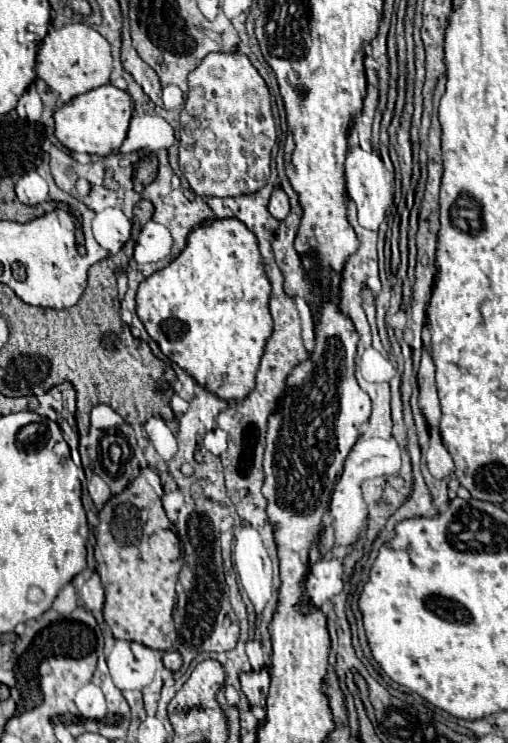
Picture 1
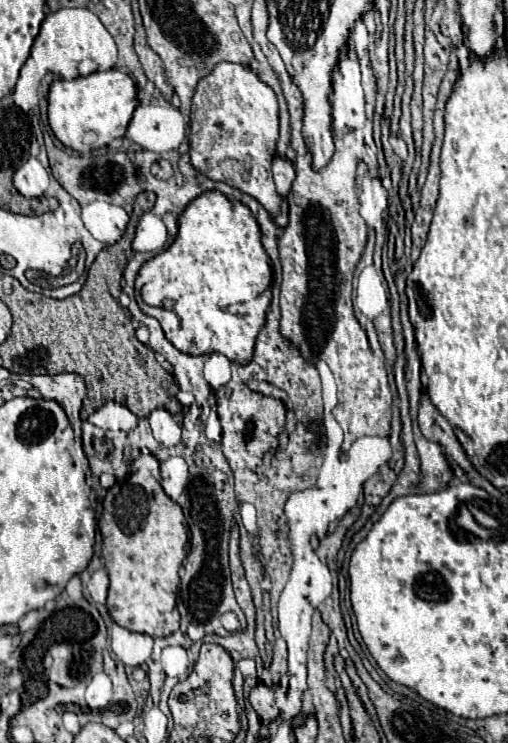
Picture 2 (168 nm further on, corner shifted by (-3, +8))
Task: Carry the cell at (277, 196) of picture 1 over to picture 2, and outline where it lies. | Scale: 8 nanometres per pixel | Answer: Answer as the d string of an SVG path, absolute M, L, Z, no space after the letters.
M283 155L273 157L273 179L275 179L277 191L283 197L287 197L287 193L291 191L291 183L295 179L295 167L287 157L283 157Z

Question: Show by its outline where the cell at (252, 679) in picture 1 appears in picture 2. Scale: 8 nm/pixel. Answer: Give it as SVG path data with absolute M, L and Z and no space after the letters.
M259 683L249 697L255 713L265 721L265 723L273 723L279 717L279 707L275 703L275 693L271 687L265 687L263 683Z

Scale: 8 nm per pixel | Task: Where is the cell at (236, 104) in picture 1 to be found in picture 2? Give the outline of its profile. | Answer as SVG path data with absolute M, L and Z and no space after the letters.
M221 63L213 69L211 75L203 77L193 95L191 107L191 135L189 135L189 155L195 169L207 175L213 181L223 181L241 189L243 193L255 197L271 215L277 219L281 215L283 197L275 189L271 175L271 161L275 155L275 143L279 137L279 109L277 97L269 85L265 85L257 73L245 65L237 63Z

